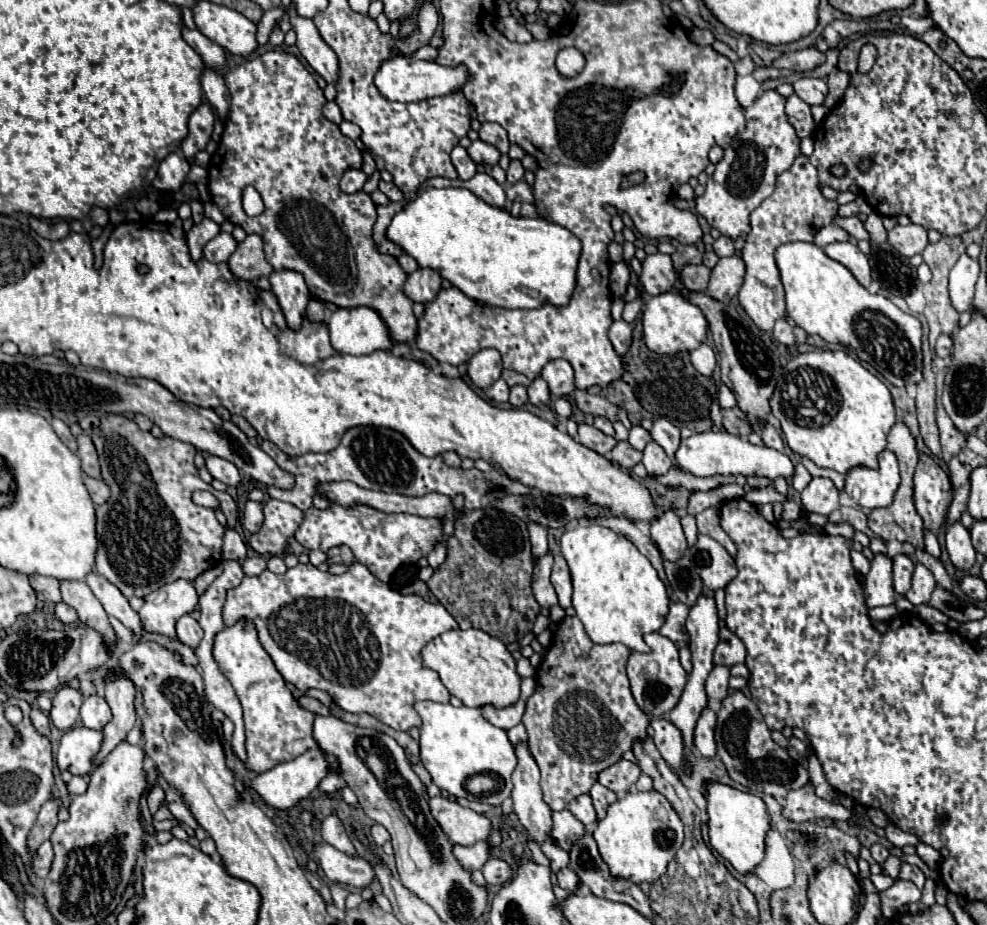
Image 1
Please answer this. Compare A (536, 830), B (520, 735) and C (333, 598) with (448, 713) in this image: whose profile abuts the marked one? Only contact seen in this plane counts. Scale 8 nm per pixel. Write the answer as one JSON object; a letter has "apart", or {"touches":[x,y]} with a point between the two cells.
{"A":{"touches":[513,771]},"B":{"touches":[509,739]},"C":{"touches":[424,700]}}

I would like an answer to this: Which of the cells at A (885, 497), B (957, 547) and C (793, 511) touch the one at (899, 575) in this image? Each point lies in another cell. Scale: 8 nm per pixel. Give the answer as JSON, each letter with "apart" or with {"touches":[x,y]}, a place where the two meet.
{"A":"apart","B":"apart","C":"apart"}

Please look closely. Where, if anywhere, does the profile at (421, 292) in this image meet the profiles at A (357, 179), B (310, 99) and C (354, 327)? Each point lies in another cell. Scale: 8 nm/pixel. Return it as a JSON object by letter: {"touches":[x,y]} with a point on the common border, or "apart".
{"A":"apart","B":{"touches":[404,291]},"C":"apart"}

